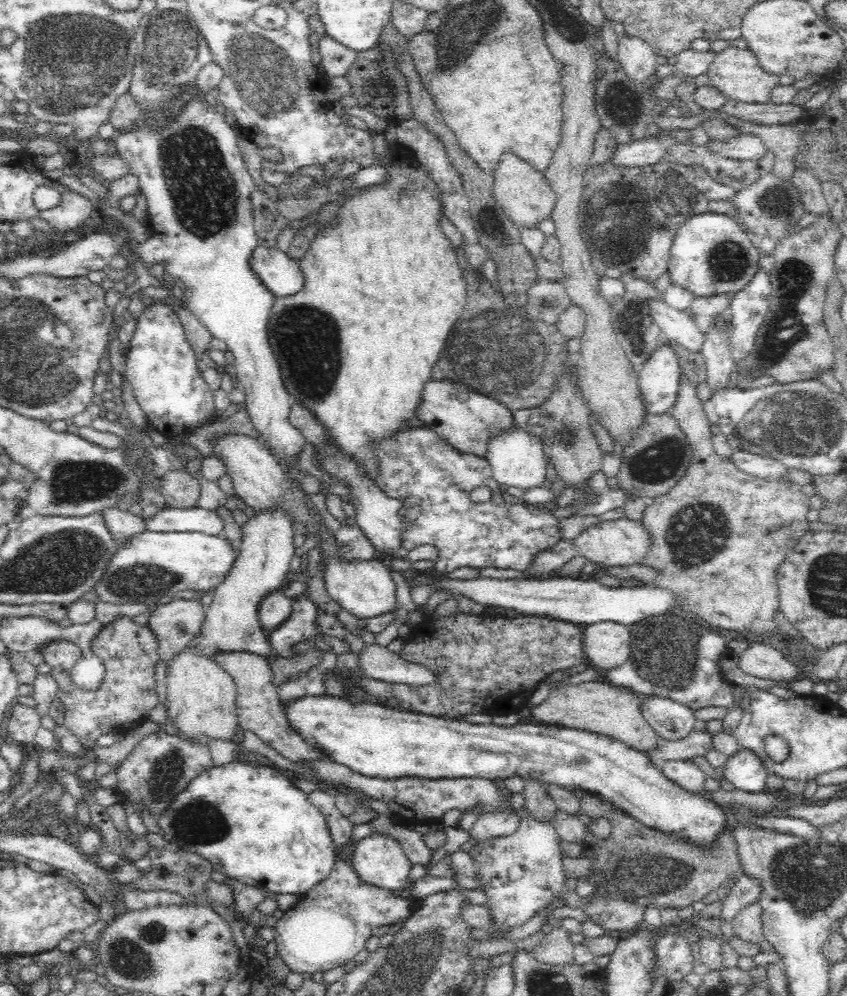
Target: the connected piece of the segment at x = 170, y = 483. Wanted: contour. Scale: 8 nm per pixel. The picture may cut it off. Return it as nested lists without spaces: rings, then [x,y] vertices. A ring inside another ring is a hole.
[[[169,470],[161,475],[159,491],[171,507],[188,508],[196,506],[202,486],[197,478],[186,471]]]

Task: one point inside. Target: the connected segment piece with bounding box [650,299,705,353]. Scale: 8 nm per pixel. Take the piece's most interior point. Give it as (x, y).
(677, 326)

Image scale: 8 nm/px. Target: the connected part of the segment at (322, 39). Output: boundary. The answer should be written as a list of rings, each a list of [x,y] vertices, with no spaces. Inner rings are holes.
[[[325,31],[314,37],[317,50],[321,56],[320,66],[327,78],[345,75],[356,62],[358,51],[339,43]]]

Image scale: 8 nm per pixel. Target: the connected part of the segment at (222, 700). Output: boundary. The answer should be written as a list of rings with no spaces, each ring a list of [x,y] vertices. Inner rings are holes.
[[[193,640],[168,662],[166,679],[168,685],[166,706],[168,722],[178,727],[182,733],[187,734],[190,737],[188,740],[193,740],[193,742],[198,742],[198,737],[203,735],[230,741],[238,724],[236,684],[230,674],[227,674],[212,658],[198,653],[196,643]]]

